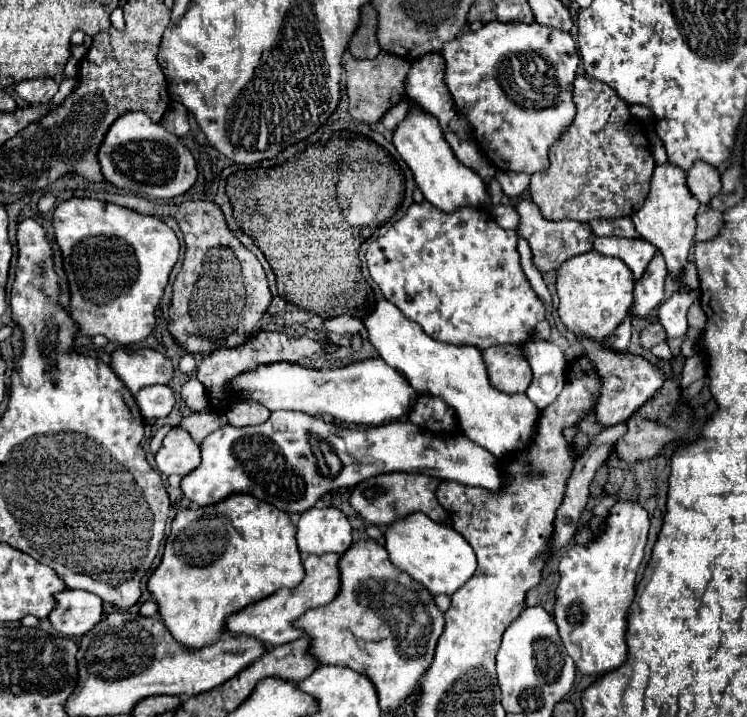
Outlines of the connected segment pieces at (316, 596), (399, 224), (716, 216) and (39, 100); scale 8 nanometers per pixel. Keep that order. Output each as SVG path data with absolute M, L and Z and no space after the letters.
M325 554L321 558L313 558L313 556L307 556L303 560L303 566L305 566L305 578L303 582L297 586L297 588L291 588L291 590L277 590L275 594L231 614L227 618L227 624L225 624L225 630L231 634L231 636L253 636L257 638L265 648L275 648L275 646L281 646L285 642L293 642L297 638L301 638L301 630L293 628L293 622L305 614L307 610L311 608L321 608L325 604L329 604L335 594L339 592L339 572L337 572L337 560L339 556L337 554Z
M423 200L423 202L413 202L405 216L399 218L395 224L389 226L389 230L377 238L375 242L369 244L367 252L365 252L365 260L367 260L367 268L369 268L369 274L371 278L375 280L375 284L381 288L381 292L385 294L385 298L389 302L393 302L409 320L415 320L423 330L425 334L429 334L431 338L437 338L441 342L449 342L453 346L477 346L477 350L485 352L487 348L491 346L501 346L501 344L513 344L513 346L519 346L519 344L525 344L531 336L533 336L533 330L539 322L545 320L545 306L543 302L537 298L537 294L533 292L529 280L525 278L523 274L523 268L519 264L519 252L517 252L517 232L515 230L503 230L495 224L493 216L483 210L483 208L475 208L475 206L461 206L453 212L443 212L443 210L437 210L431 202Z
M707 210L697 214L697 232L693 242L707 242L711 238L715 238L721 230L721 222L723 222L723 212L719 210Z
M37 78L37 80L21 80L15 84L15 92L27 100L29 104L45 104L51 102L55 92L59 90L53 78Z

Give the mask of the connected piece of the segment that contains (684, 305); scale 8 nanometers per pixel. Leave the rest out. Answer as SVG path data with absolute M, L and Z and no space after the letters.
M677 292L673 294L667 302L663 302L659 306L659 320L661 326L665 326L665 334L667 340L675 340L675 338L683 338L689 330L687 324L687 310L691 304L697 302L695 294L685 294L685 292Z

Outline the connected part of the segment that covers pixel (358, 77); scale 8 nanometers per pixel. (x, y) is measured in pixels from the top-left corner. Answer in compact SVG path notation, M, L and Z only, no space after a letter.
M381 52L377 54L373 60L355 60L355 58L347 58L343 62L343 70L345 70L345 78L347 78L347 96L349 96L349 112L355 120L359 122L367 122L367 124L375 124L377 120L381 120L381 116L391 108L397 106L403 98L405 98L405 78L409 74L411 64L405 58L397 58L393 54Z

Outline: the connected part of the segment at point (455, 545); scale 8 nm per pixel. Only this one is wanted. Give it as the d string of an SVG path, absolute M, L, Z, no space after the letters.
M409 514L409 518L401 518L401 522L391 522L385 532L385 548L393 566L423 584L433 596L451 596L473 576L477 568L475 552L469 542L455 528L441 526L441 522L433 522L425 514Z

